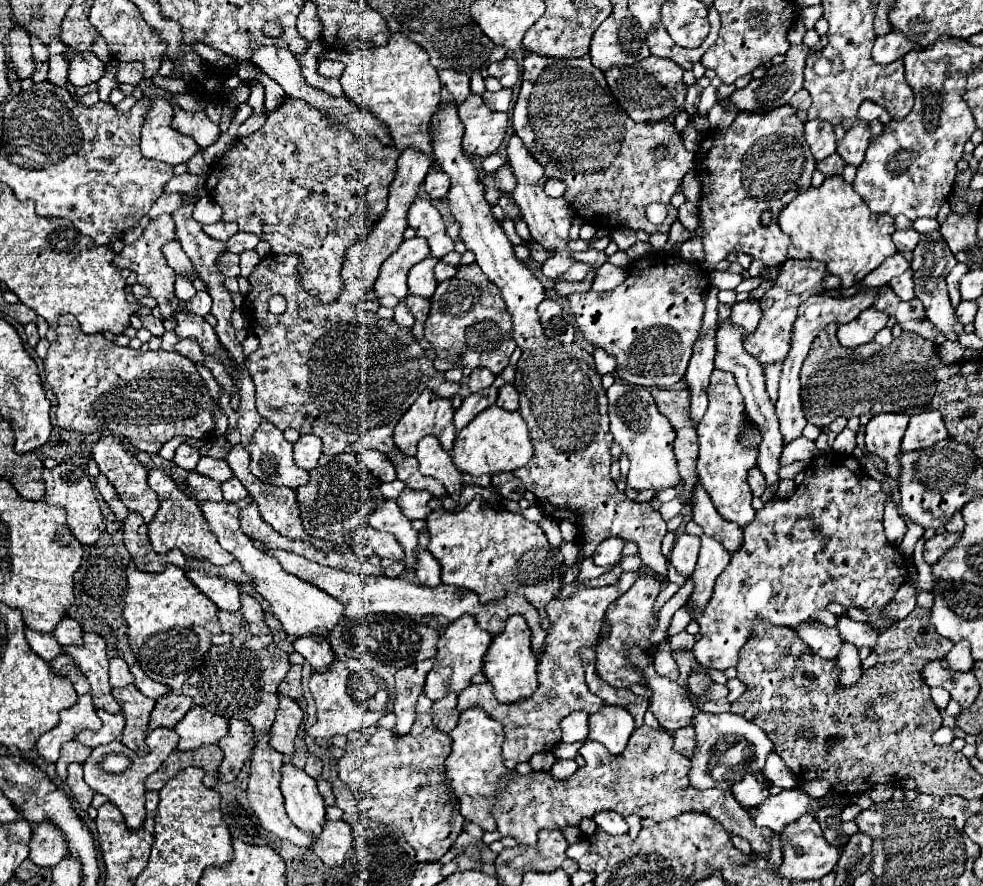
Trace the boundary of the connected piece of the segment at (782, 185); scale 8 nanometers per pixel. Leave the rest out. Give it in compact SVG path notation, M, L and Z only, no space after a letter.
M792 106L766 114L740 112L726 130L710 130L696 150L696 172L702 182L698 210L704 218L705 261L714 265L730 252L746 252L756 260L768 260L768 268L780 266L786 260L790 236L776 222L762 226L760 214L770 210L772 216L778 216L796 194L804 192L810 186L814 164L816 160L804 140L804 122Z

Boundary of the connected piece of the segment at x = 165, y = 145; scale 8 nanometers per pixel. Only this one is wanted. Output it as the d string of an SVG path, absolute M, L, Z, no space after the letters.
M152 96L148 100L150 104L140 134L142 154L172 166L188 162L188 158L198 150L198 144L170 126L174 110L166 98Z

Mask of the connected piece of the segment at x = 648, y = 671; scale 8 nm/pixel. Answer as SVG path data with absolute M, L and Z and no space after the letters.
M632 650L630 660L634 666L638 666L644 672L646 682L652 688L650 708L658 718L660 726L670 728L672 732L684 726L692 726L696 708L694 708L694 700L688 696L688 690L664 676L658 676L654 672L652 662L640 650Z

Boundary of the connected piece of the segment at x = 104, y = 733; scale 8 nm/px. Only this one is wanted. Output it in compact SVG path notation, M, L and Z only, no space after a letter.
M98 710L98 716L102 720L102 728L96 730L96 732L80 732L74 740L88 746L88 748L96 748L96 746L102 746L102 744L110 744L112 740L120 738L122 730L124 730L124 718L122 714L108 714L104 710Z

